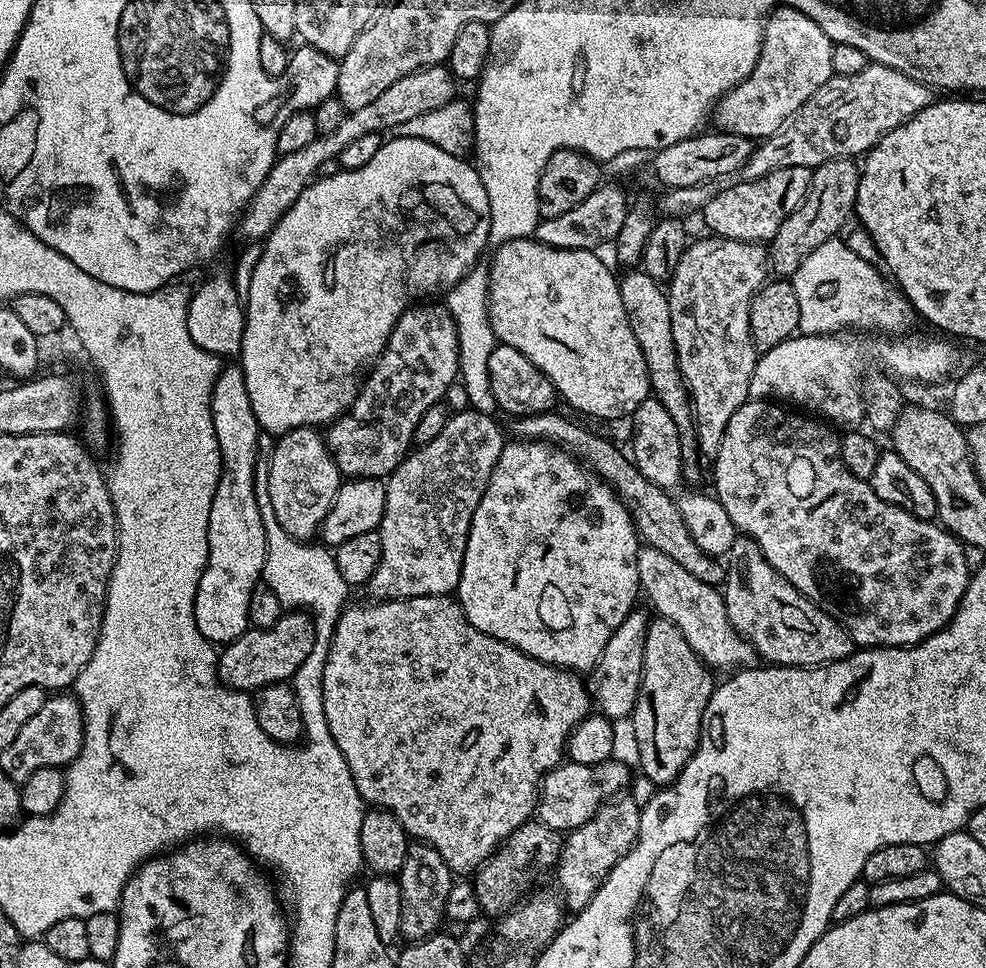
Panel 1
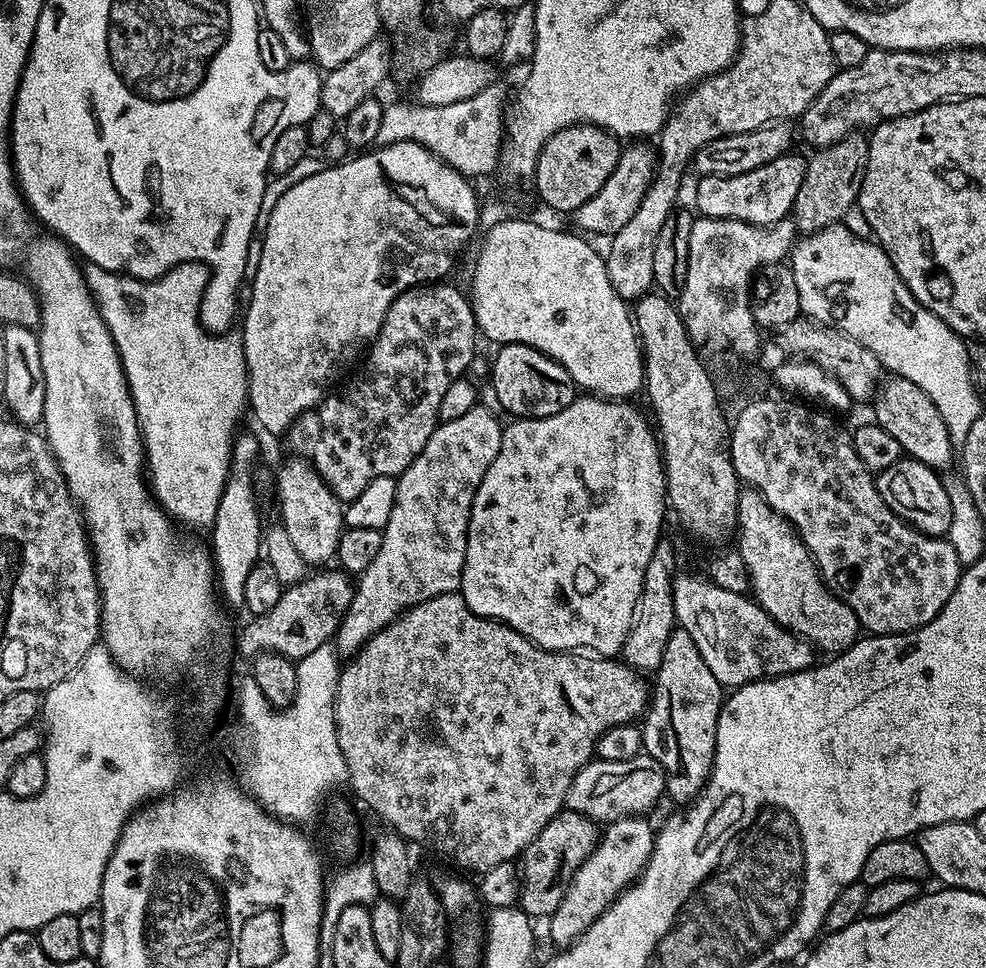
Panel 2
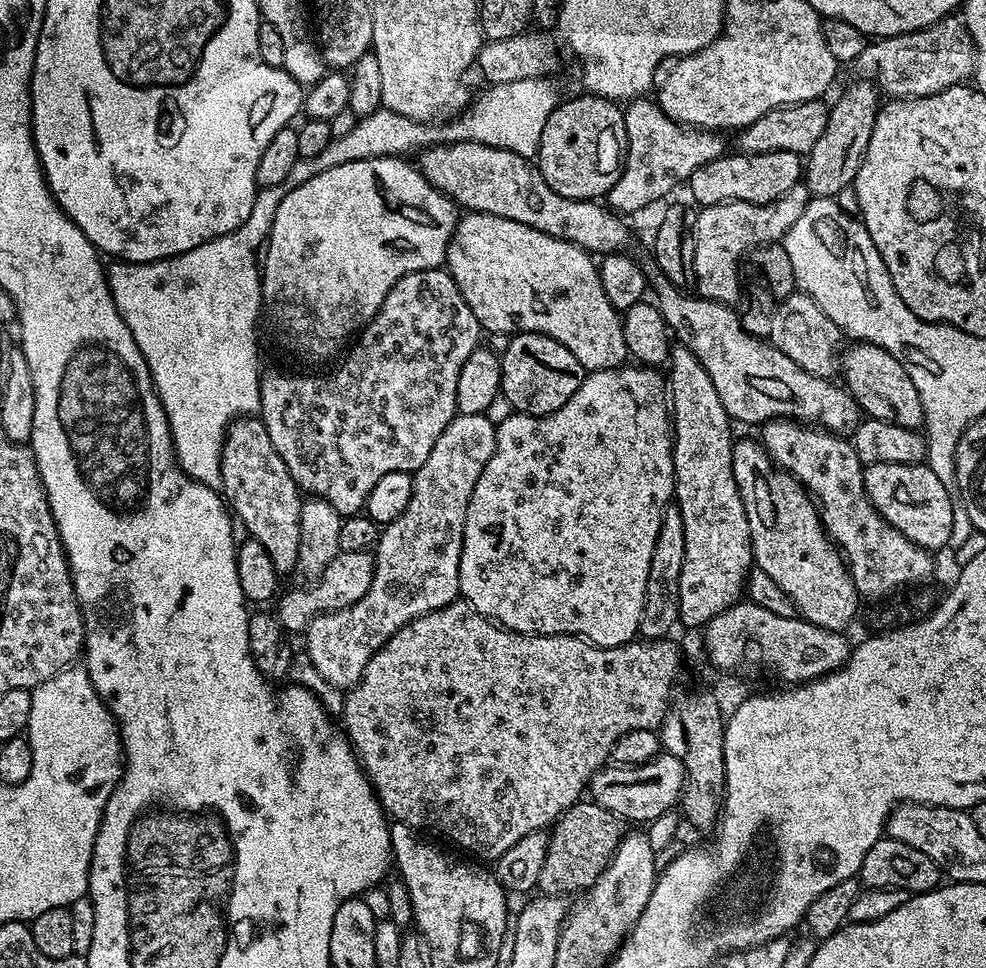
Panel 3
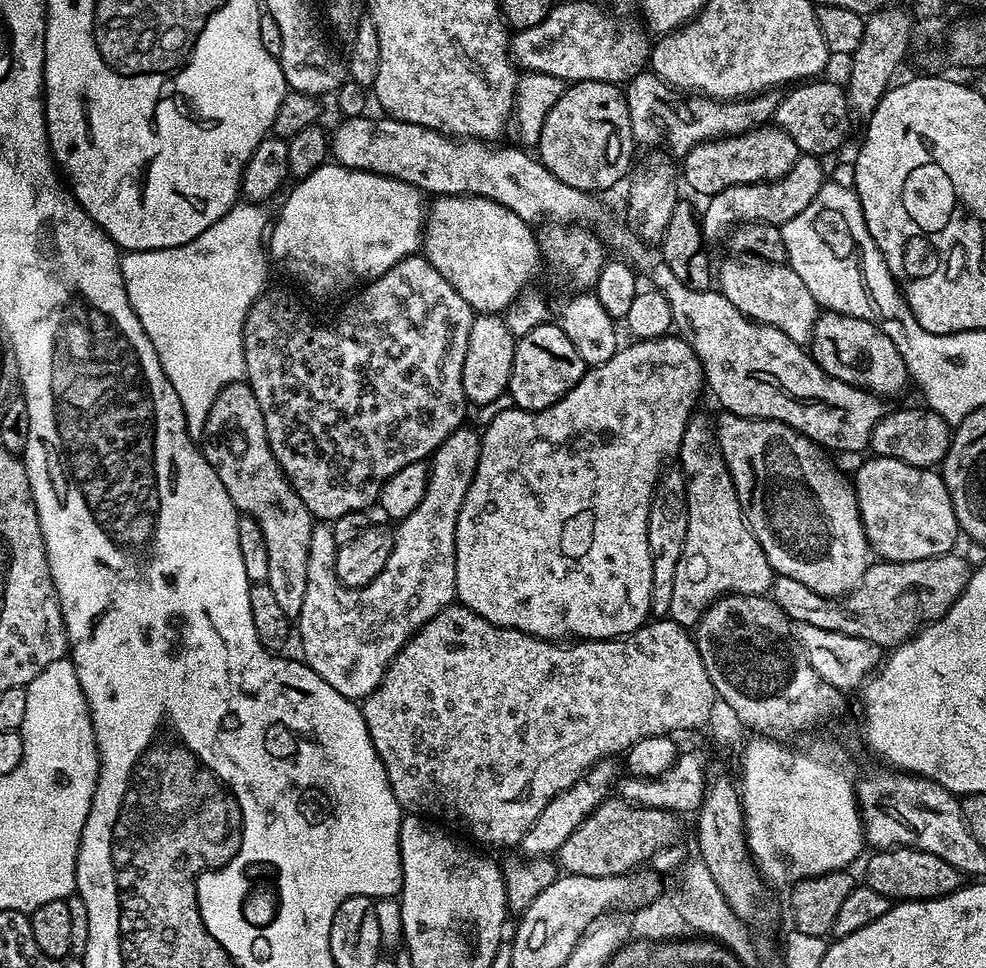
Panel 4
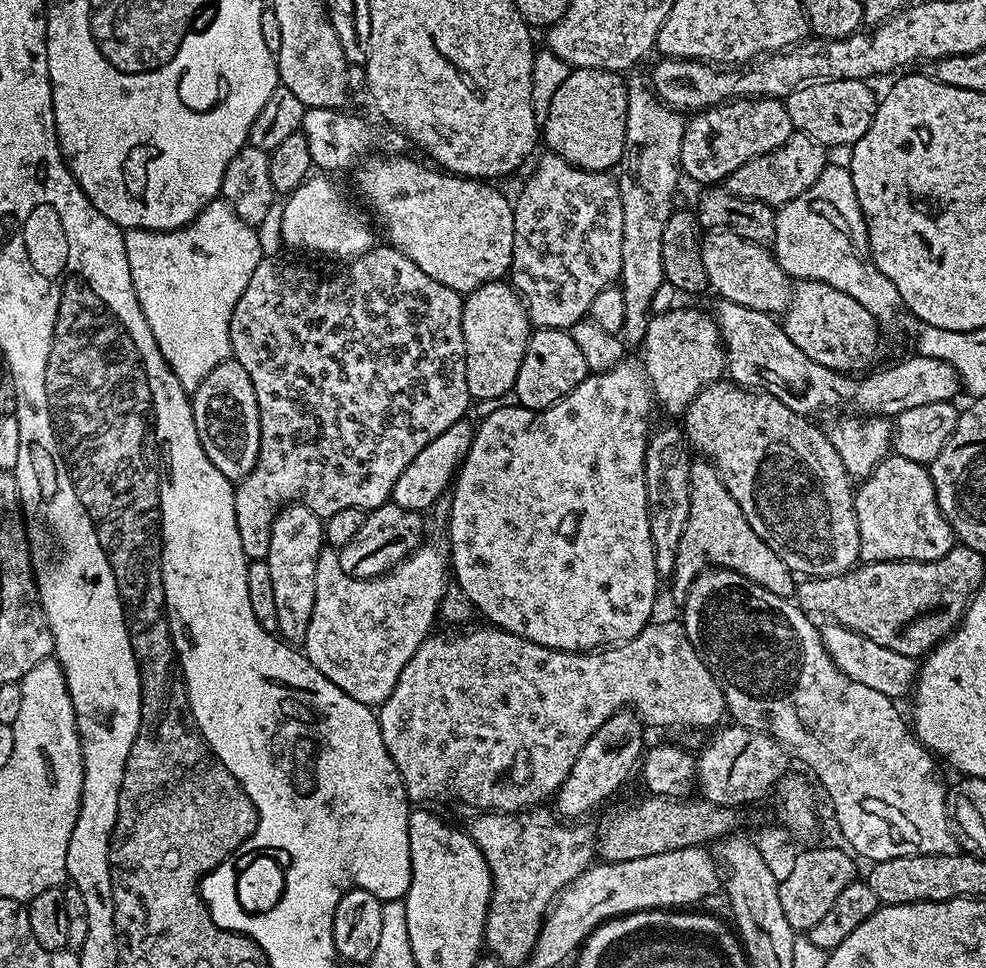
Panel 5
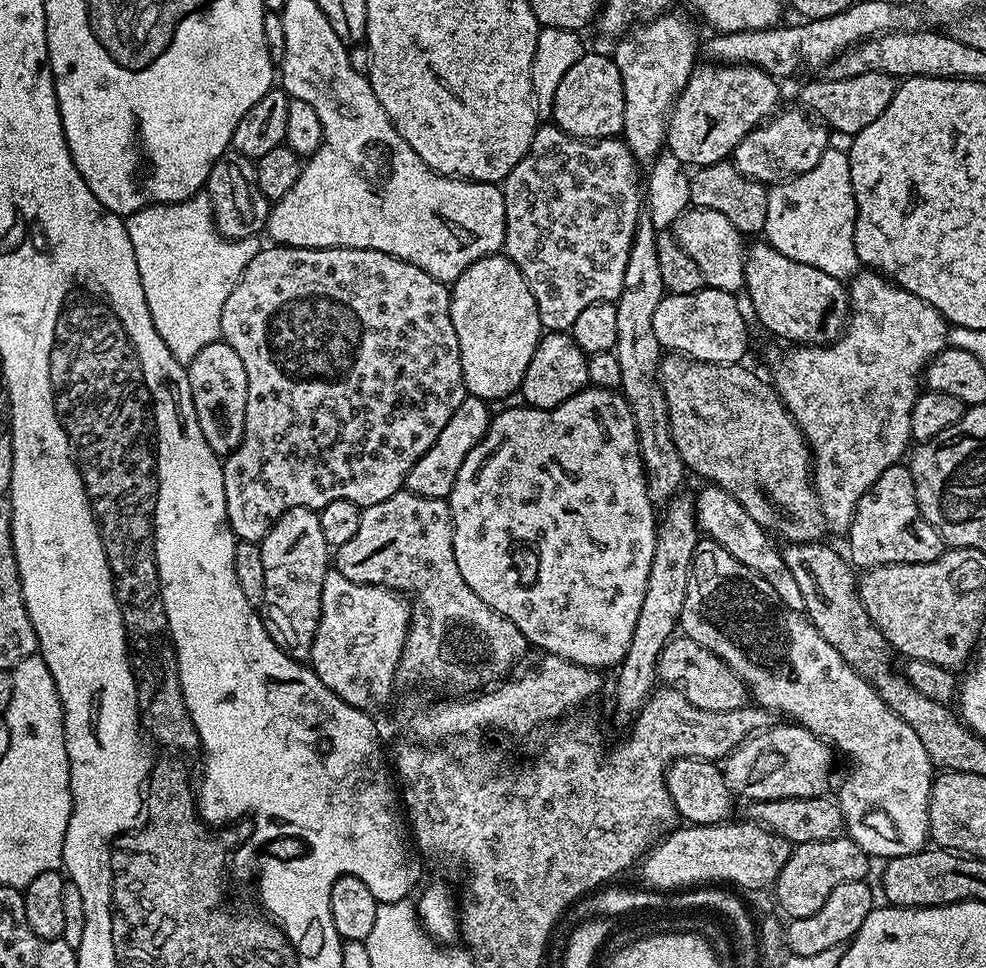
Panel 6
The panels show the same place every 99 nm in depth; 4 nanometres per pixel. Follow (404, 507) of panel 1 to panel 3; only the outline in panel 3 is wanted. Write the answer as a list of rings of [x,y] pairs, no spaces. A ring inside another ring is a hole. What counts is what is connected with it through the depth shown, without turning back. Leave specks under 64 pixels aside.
[[[458,414],[448,423],[446,430],[442,430],[438,442],[434,442],[434,450],[430,450],[430,458],[426,458],[426,462],[422,462],[422,466],[413,475],[412,493],[410,494],[410,502],[406,506],[406,510],[402,510],[402,514],[397,520],[387,525],[387,527],[381,531],[380,538],[376,541],[374,567],[366,594],[362,594],[362,598],[358,598],[358,602],[354,602],[349,608],[339,608],[336,612],[324,612],[321,616],[312,617],[308,622],[306,629],[308,649],[306,649],[306,655],[313,664],[314,669],[318,670],[318,674],[322,674],[322,678],[327,684],[331,684],[332,687],[341,690],[352,688],[362,678],[362,672],[366,670],[366,662],[370,662],[370,658],[374,658],[374,654],[377,650],[379,650],[394,633],[398,630],[402,630],[402,626],[406,626],[411,620],[416,620],[420,616],[425,616],[427,612],[433,612],[442,606],[453,603],[453,601],[460,596],[460,551],[462,550],[462,542],[464,541],[466,510],[470,506],[470,494],[474,494],[474,486],[478,486],[478,478],[482,478],[482,470],[486,470],[486,462],[490,462],[490,458],[494,454],[495,445],[496,425],[490,422],[490,418],[486,414],[466,414],[465,416]]]

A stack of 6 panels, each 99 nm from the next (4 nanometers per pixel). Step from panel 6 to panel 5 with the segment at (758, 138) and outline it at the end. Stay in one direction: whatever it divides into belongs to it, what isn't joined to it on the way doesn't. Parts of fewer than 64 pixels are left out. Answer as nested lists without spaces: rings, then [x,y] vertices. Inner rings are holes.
[[[792,135],[778,150],[762,154],[734,170],[722,186],[730,194],[741,196],[744,200],[757,200],[773,206],[779,206],[798,198],[798,194],[806,194],[814,182],[818,182],[818,174],[828,167],[829,153],[823,144],[811,140],[808,136]]]

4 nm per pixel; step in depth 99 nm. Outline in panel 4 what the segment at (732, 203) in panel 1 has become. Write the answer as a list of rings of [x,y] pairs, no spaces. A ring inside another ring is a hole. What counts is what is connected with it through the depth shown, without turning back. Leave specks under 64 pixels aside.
[[[759,126],[737,136],[721,136],[703,140],[682,157],[682,180],[704,198],[726,190],[726,186],[762,184],[782,178],[801,156],[800,147],[788,132],[775,126]],[[684,164],[684,168],[683,168]]]

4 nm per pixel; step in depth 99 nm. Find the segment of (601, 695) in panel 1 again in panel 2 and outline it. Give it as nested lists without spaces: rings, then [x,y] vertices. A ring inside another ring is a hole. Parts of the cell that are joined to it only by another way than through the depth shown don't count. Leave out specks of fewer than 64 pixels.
[[[667,542],[657,544],[654,554],[650,554],[650,566],[646,566],[646,574],[642,578],[642,594],[634,606],[634,618],[622,649],[623,663],[641,674],[651,673],[660,665],[662,650],[666,648],[672,631],[678,627],[672,585],[677,575],[675,550]]]

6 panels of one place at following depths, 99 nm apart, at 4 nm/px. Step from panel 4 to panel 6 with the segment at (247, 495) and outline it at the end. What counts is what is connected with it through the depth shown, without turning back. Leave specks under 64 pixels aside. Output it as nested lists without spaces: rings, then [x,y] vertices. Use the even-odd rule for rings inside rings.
[[[219,339],[210,342],[210,346],[202,346],[202,350],[198,350],[198,354],[187,361],[186,367],[198,426],[202,426],[206,442],[210,442],[210,450],[227,454],[239,446],[244,437],[248,379],[246,369],[242,367],[242,358],[238,358],[231,346]],[[291,508],[260,541],[262,567],[266,569],[266,590],[262,619],[270,638],[290,658],[304,662],[311,657],[322,610],[322,582],[330,571],[330,549],[322,538],[319,511]]]

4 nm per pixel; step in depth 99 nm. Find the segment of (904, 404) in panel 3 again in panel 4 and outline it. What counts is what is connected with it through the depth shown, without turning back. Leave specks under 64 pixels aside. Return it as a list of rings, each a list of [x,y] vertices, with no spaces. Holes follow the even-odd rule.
[[[821,311],[812,331],[810,355],[826,374],[881,398],[896,396],[910,384],[906,362],[902,362],[898,346],[894,346],[887,334],[869,320],[841,312]]]

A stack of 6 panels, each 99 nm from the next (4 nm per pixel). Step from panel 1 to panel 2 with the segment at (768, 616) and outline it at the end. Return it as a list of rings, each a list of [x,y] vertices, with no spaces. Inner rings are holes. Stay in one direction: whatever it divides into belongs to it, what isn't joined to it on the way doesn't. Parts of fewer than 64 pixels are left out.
[[[744,490],[740,493],[740,505],[736,511],[736,523],[738,525],[738,551],[742,562],[748,571],[748,587],[757,604],[769,618],[780,624],[799,639],[808,641],[813,649],[820,648],[824,654],[839,654],[847,650],[849,646],[861,639],[862,629],[854,610],[846,606],[824,584],[820,572],[816,569],[816,563],[812,560],[807,546],[796,535],[791,524],[773,510],[770,505],[760,497],[755,490]]]

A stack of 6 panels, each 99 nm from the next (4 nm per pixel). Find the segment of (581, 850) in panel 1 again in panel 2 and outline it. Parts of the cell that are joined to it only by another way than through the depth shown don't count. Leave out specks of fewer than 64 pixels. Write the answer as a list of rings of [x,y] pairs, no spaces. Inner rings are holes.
[[[623,816],[621,820],[613,820],[608,828],[599,833],[596,848],[582,862],[582,866],[568,883],[562,902],[558,902],[558,910],[547,917],[548,936],[563,950],[579,938],[583,932],[601,916],[617,896],[630,884],[635,884],[636,877],[641,875],[656,844],[654,828],[647,824],[644,816]]]

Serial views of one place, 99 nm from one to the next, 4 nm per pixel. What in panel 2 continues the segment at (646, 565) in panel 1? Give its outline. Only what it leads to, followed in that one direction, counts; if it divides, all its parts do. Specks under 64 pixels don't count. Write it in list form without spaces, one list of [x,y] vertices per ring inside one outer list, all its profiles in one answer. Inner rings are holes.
[[[680,574],[673,580],[674,614],[677,625],[684,628],[686,634],[690,634],[690,638],[694,638],[694,646],[698,646],[698,654],[702,654],[702,662],[710,666],[710,674],[718,678],[721,686],[728,690],[735,690],[755,680],[785,676],[791,672],[805,672],[808,668],[813,667],[814,649],[812,645],[806,640],[797,638],[782,625],[775,624],[763,612],[755,599],[749,598],[742,592],[722,590],[722,586],[712,583],[707,578],[697,576]]]

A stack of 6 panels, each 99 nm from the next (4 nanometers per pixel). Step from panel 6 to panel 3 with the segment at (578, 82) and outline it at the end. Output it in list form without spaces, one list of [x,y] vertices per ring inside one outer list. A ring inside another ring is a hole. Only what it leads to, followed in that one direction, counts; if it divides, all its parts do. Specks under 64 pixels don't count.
[[[583,95],[573,100],[561,99],[554,114],[546,118],[538,167],[554,194],[571,200],[599,201],[607,197],[624,169],[624,150],[628,147],[624,108],[603,96]]]

